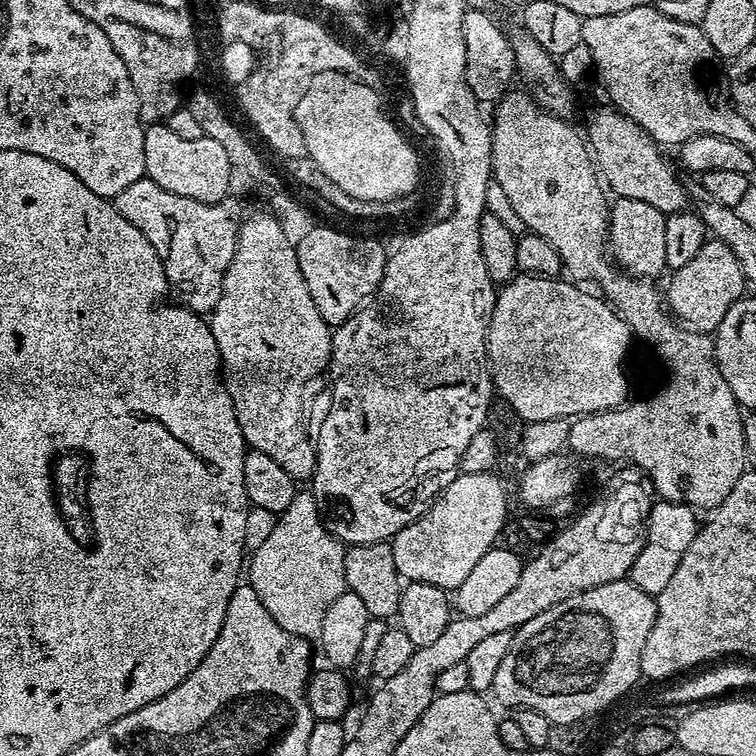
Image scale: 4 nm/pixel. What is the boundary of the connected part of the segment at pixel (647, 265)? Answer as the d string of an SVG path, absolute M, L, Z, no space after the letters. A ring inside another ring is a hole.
M616 198L611 201L608 214L606 248L621 272L637 278L656 278L666 268L666 213L654 210L650 202L637 202L635 198Z

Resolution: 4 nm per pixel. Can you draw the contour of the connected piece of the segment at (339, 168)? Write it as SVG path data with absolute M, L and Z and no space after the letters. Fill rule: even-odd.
M343 72L318 74L296 107L296 124L306 142L306 155L335 186L354 198L394 199L411 193L422 173L416 152L388 121L375 87Z

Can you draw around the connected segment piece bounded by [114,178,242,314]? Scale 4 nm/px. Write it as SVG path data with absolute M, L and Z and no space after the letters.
M145 178L126 186L126 190L122 190L114 197L114 203L118 214L122 214L122 218L126 218L126 222L130 222L130 226L142 230L146 242L150 242L150 246L154 246L154 250L166 270L169 285L176 287L177 284L180 287L176 292L175 299L191 312L211 313L212 307L222 294L222 282L226 278L226 270L234 258L236 238L240 233L242 211L240 212L239 206L232 201L232 198L222 199L216 204L203 204L194 198L182 198L178 194L170 194L170 190L162 190L162 186L158 186L158 182Z

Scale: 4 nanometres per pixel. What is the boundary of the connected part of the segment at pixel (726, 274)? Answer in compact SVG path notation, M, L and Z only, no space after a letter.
M715 238L705 239L702 250L686 262L686 266L675 269L666 288L666 307L677 321L705 334L715 333L716 327L726 318L726 310L746 292L746 281L734 258L734 250Z

